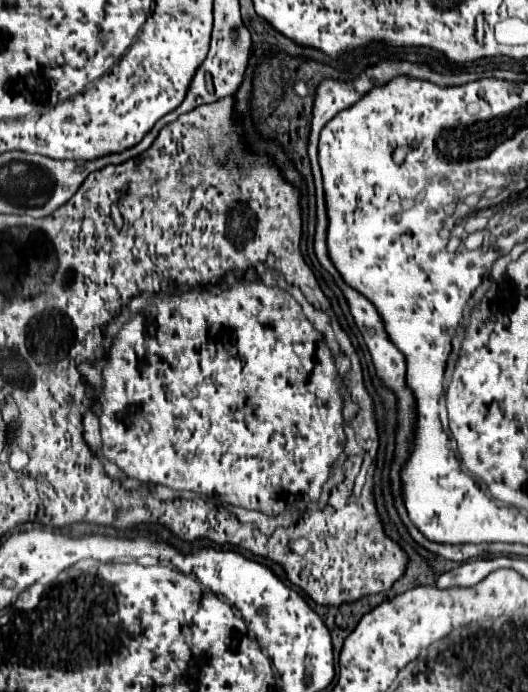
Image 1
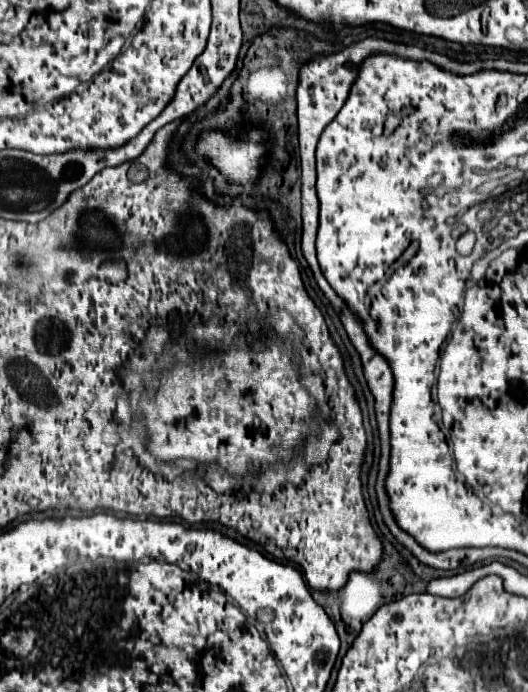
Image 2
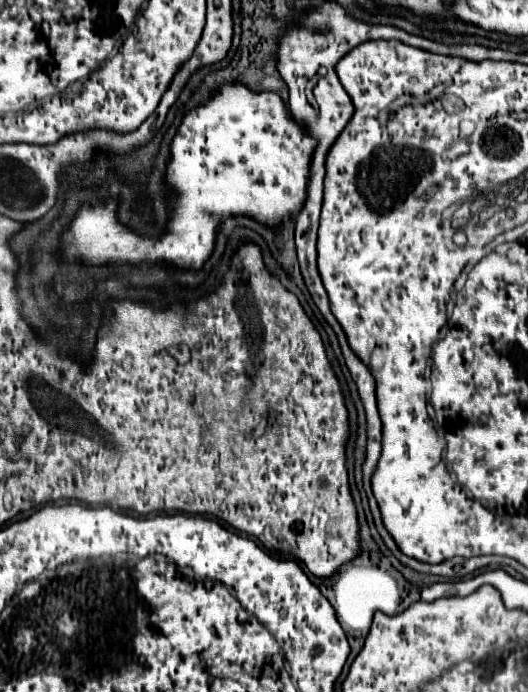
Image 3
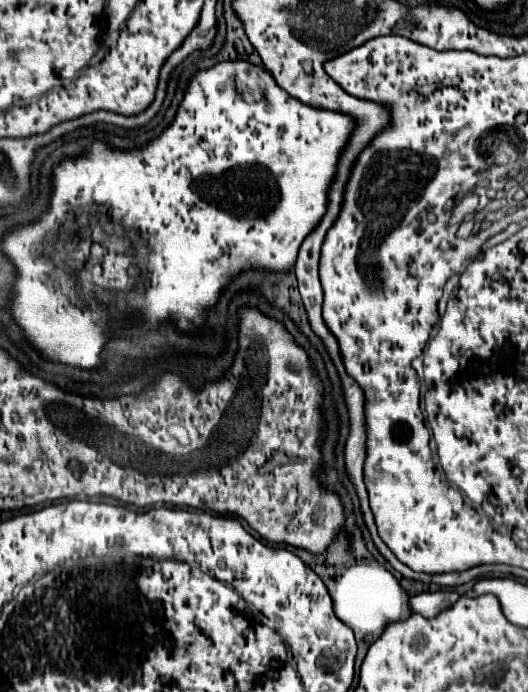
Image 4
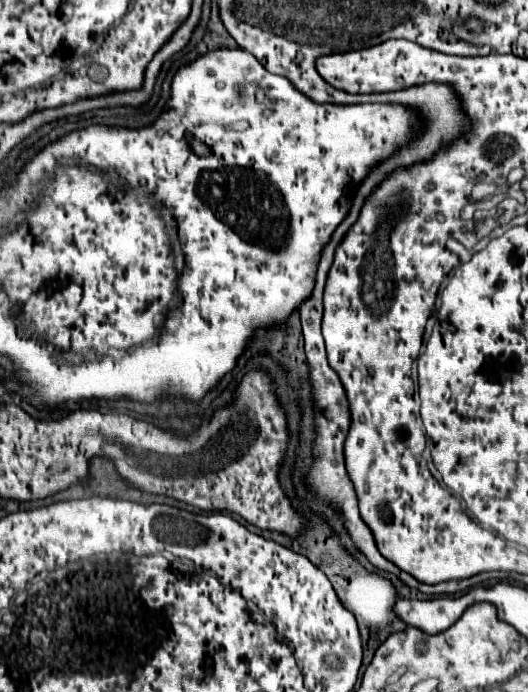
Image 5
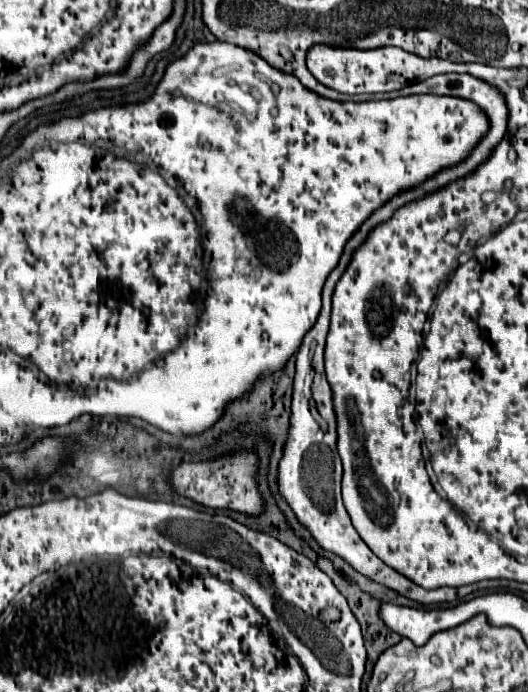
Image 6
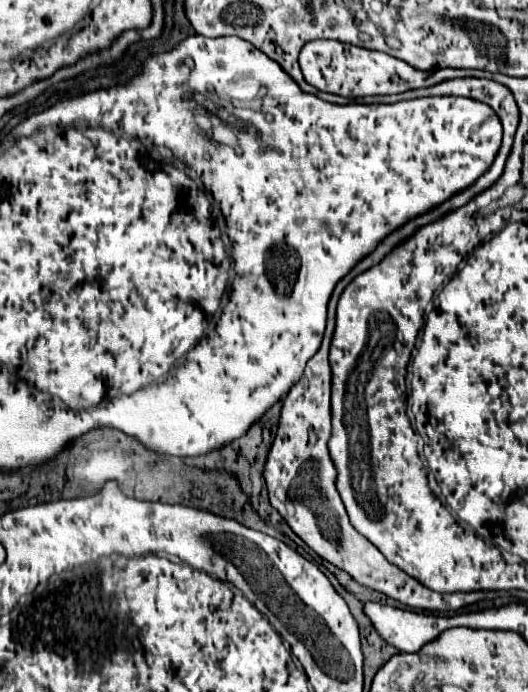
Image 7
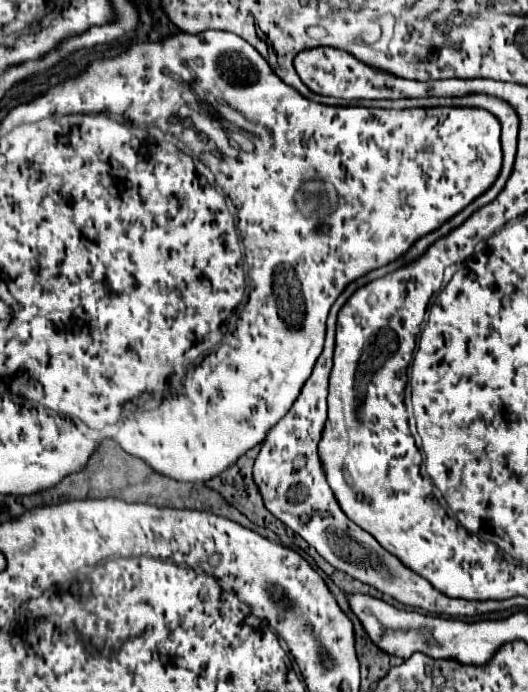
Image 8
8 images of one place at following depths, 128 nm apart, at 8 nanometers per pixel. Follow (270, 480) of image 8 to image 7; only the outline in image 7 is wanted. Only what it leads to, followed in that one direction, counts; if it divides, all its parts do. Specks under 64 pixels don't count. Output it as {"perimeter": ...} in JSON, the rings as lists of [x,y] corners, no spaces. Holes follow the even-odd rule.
{"perimeter":[[[342,280],[334,286],[334,292],[330,296],[328,302],[328,324],[326,324],[326,332],[322,338],[322,344],[318,348],[318,352],[310,358],[310,362],[306,364],[300,380],[292,386],[292,394],[288,394],[284,398],[284,408],[282,408],[282,416],[280,416],[280,424],[278,424],[278,434],[276,440],[270,448],[268,454],[268,462],[266,462],[266,470],[264,470],[264,478],[268,484],[268,494],[270,494],[270,504],[282,514],[282,518],[288,522],[288,526],[324,560],[332,562],[336,568],[348,572],[356,582],[360,582],[362,586],[368,586],[376,592],[382,592],[394,600],[402,598],[402,594],[430,594],[432,590],[428,590],[426,586],[422,586],[418,580],[406,576],[406,572],[394,568],[390,562],[386,562],[386,558],[382,558],[382,552],[370,544],[366,538],[362,538],[354,526],[348,520],[348,514],[344,510],[344,504],[340,500],[340,494],[336,490],[336,468],[334,462],[330,458],[328,452],[328,440],[330,440],[330,366],[328,366],[328,346],[332,340],[332,332],[334,332],[334,312],[336,312],[336,302],[338,302],[338,286],[342,284]]]}

